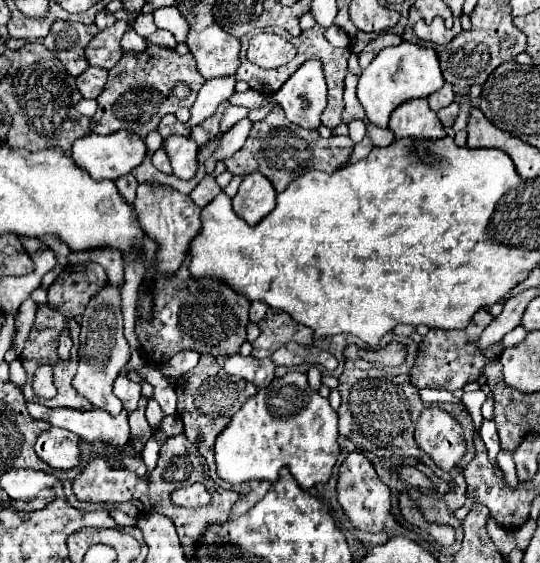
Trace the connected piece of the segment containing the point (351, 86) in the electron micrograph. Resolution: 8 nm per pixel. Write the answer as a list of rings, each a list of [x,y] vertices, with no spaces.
[[[348,71],[346,89],[344,89],[344,113],[342,113],[342,123],[346,125],[354,119],[364,119],[364,109],[356,97],[356,83],[358,83],[358,77]]]

